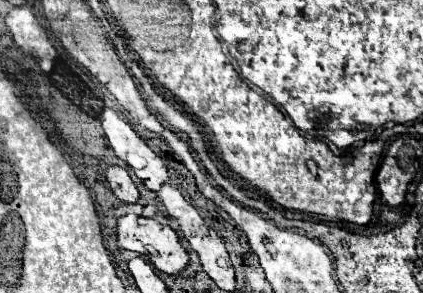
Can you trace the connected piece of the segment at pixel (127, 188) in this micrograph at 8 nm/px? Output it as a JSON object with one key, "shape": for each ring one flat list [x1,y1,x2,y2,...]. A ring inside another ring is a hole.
{"shape":[[108,166,106,168,106,180,108,180,112,192,122,202,136,202,138,200,138,190,136,190,130,174,124,168,120,168,120,166]]}

